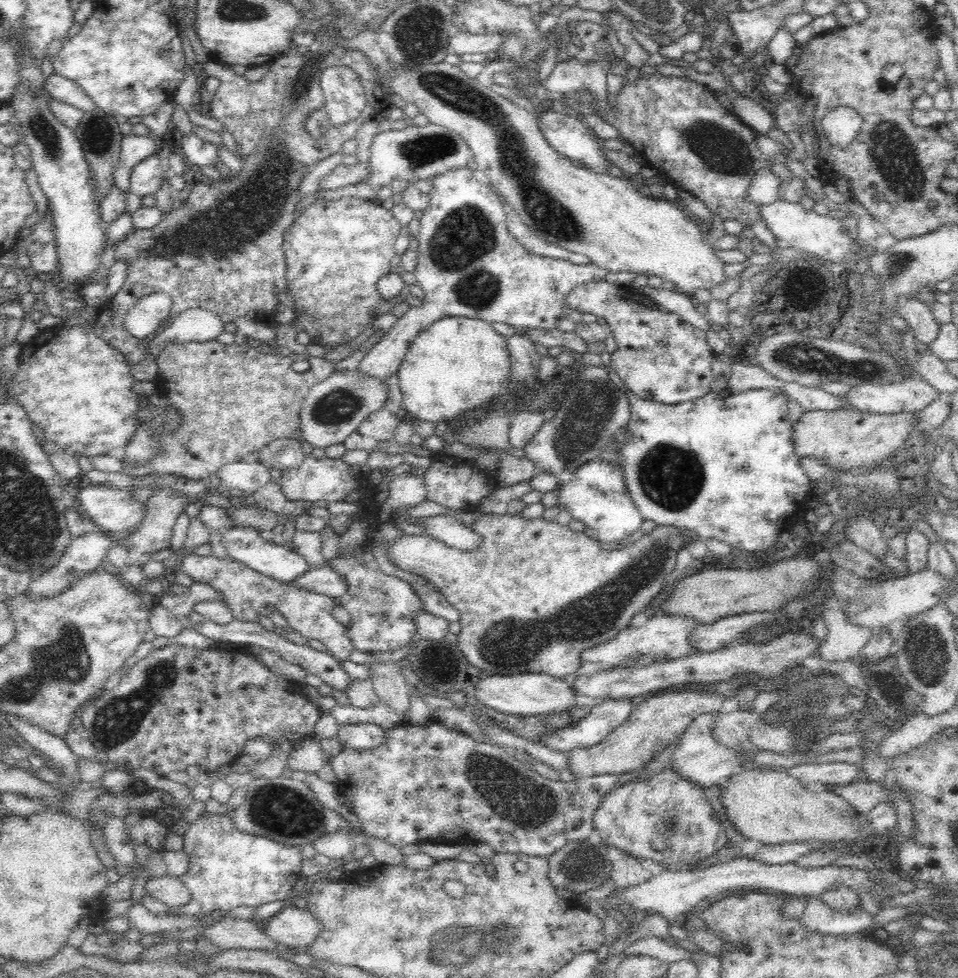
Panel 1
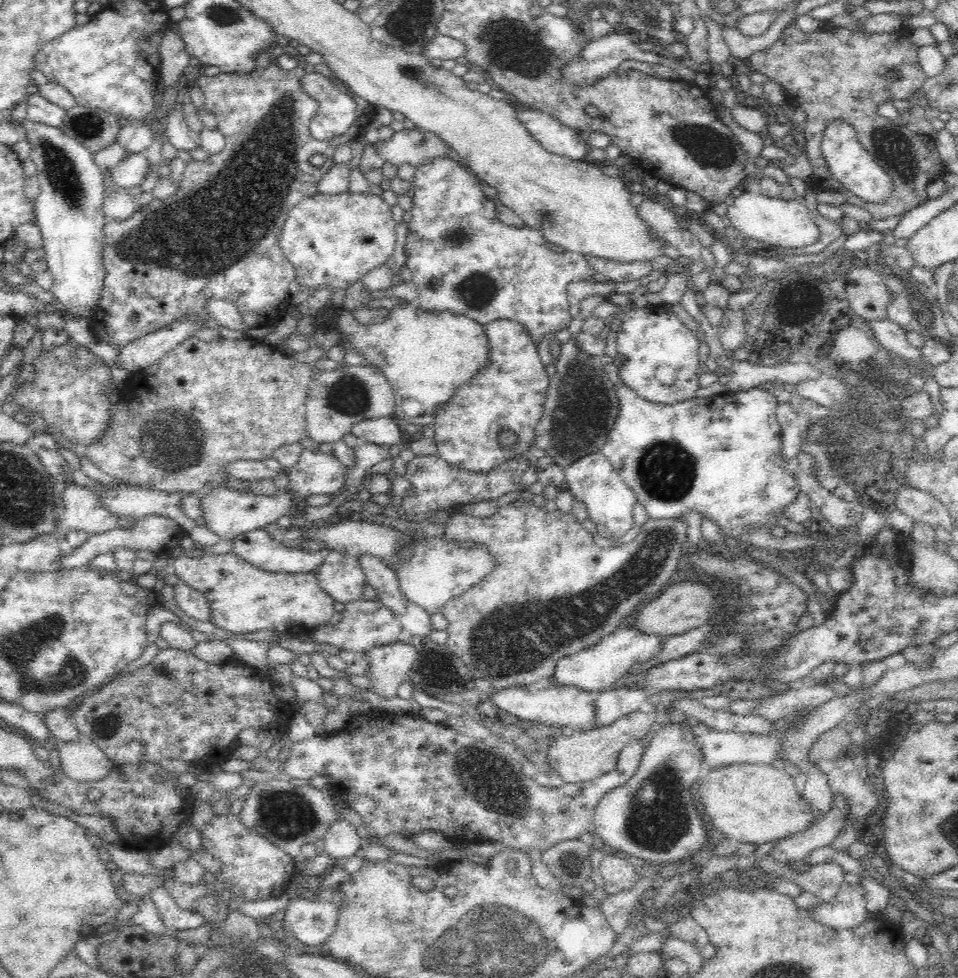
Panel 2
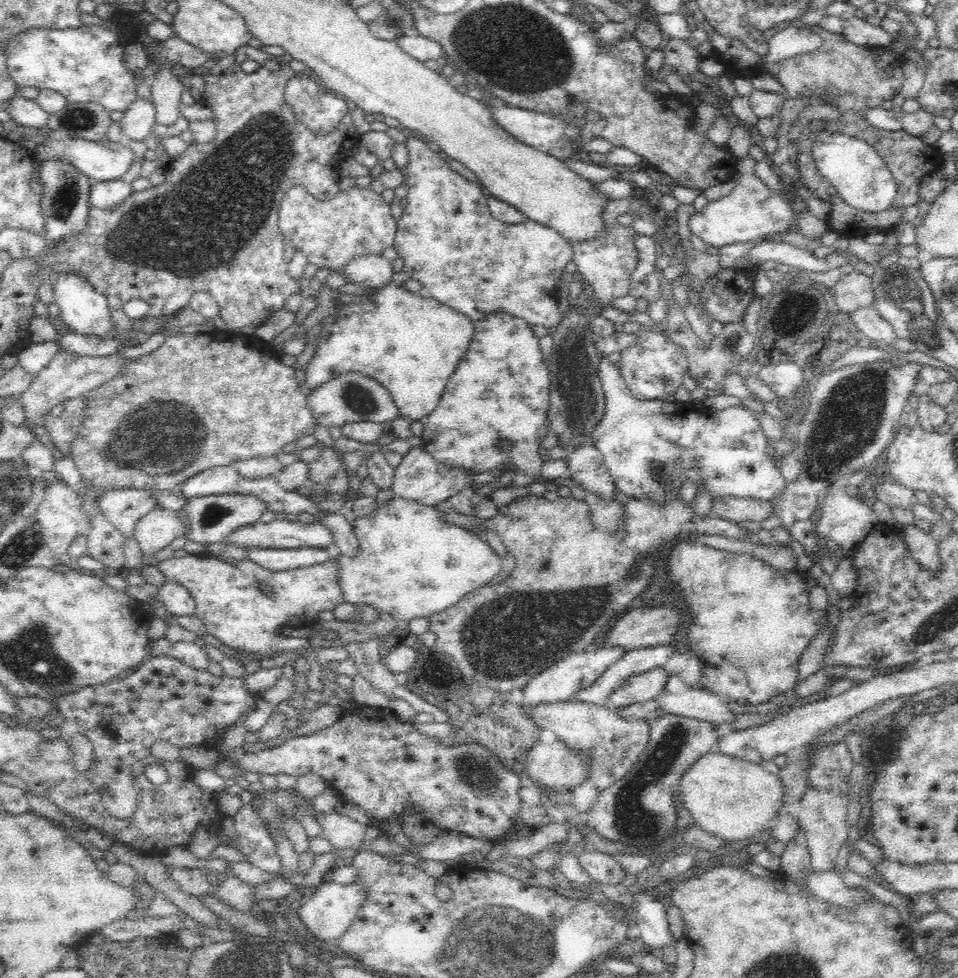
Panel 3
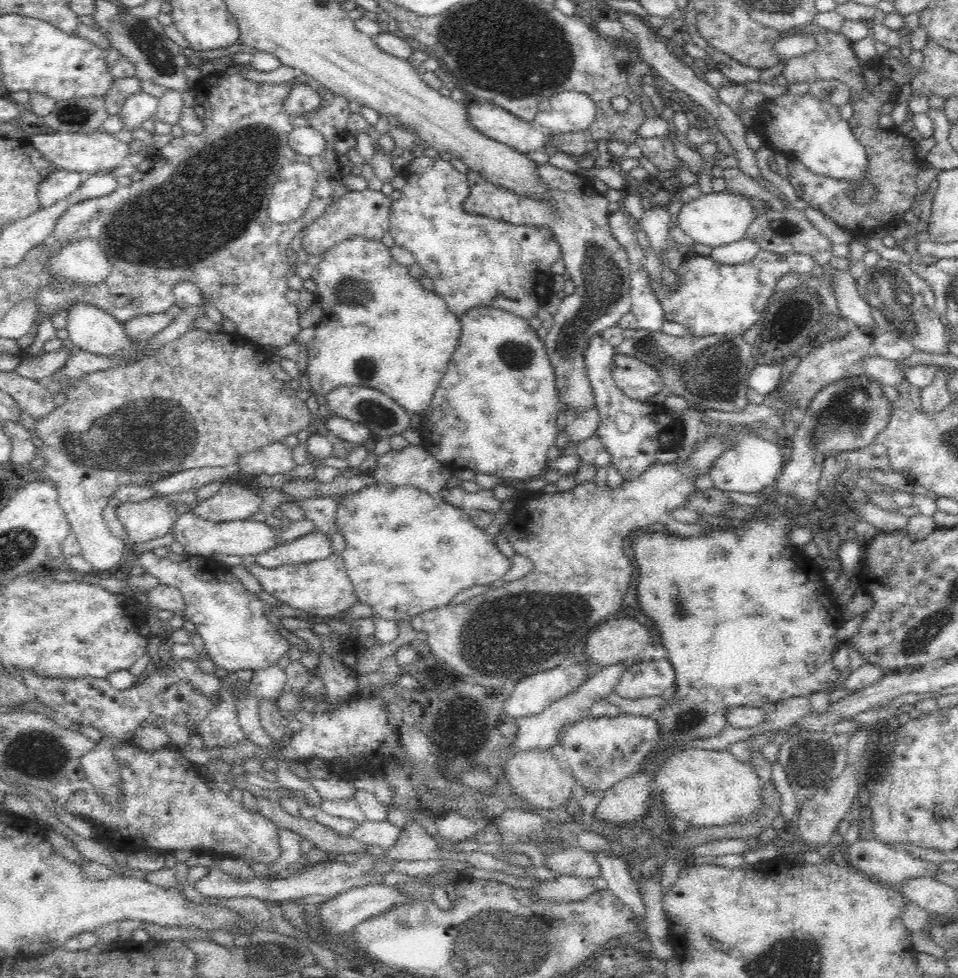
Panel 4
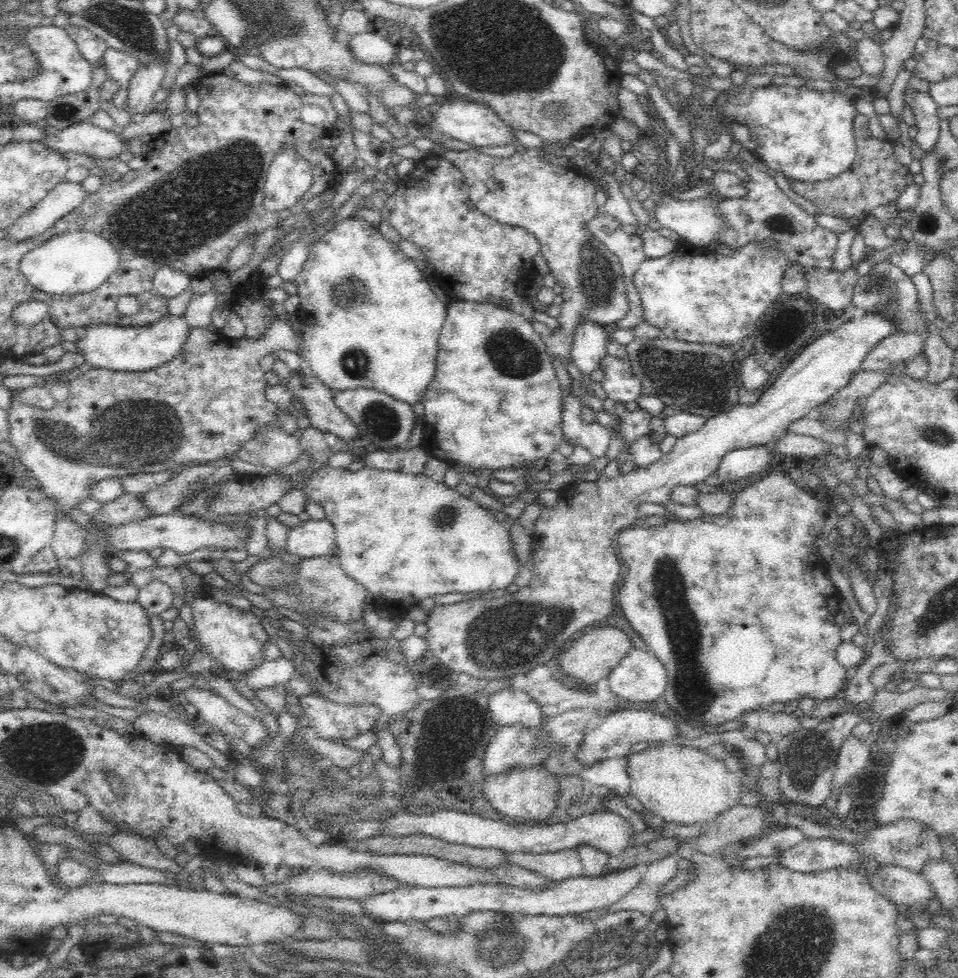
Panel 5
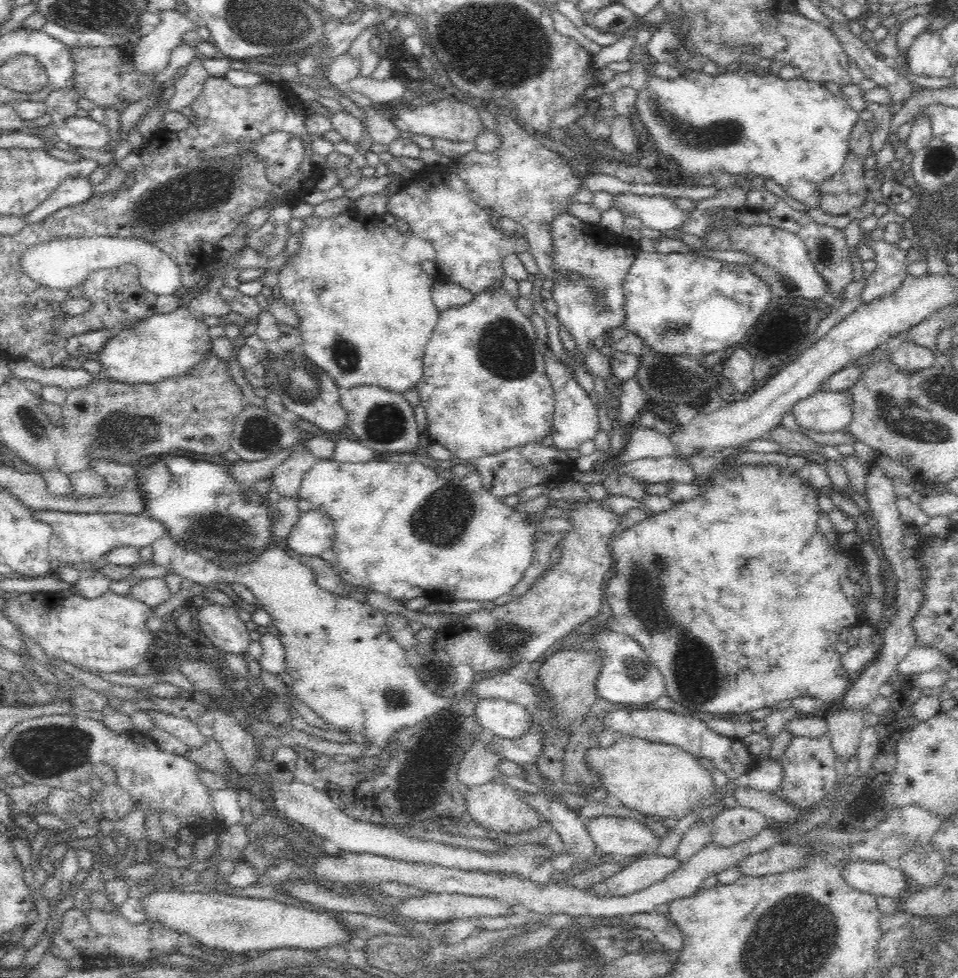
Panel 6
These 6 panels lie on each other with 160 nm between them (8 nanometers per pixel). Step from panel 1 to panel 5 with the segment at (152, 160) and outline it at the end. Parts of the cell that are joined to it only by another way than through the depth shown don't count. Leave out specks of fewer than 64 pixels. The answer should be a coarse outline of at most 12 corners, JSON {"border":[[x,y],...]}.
{"border":[[80,122],[48,131],[41,144],[67,153],[116,160],[127,151],[114,131]]}

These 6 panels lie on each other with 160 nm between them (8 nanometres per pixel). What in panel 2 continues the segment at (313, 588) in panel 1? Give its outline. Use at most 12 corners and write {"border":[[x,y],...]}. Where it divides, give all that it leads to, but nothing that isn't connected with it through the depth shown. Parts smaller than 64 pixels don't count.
{"border":[[330,549],[316,572],[344,605],[362,598],[359,558]]}

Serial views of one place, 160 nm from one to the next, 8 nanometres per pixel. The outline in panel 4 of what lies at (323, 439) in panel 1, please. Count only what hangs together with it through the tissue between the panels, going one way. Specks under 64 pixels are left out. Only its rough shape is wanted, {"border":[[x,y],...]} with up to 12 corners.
{"border":[[345,384],[325,394],[332,414],[372,436],[410,429],[411,414],[374,387]]}

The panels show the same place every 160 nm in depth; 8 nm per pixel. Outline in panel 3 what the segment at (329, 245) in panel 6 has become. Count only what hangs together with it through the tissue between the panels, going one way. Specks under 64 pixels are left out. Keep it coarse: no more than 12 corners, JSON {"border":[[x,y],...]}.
{"border":[[382,255],[343,268],[372,290],[324,326],[300,374],[346,370],[412,423],[434,412],[475,322],[388,284]]}

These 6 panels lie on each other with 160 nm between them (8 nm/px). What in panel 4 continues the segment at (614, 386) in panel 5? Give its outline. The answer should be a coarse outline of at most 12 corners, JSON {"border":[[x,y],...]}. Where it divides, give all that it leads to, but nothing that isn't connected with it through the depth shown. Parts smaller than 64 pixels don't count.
{"border":[[615,354],[618,388],[646,402],[660,395],[662,371],[639,358]]}

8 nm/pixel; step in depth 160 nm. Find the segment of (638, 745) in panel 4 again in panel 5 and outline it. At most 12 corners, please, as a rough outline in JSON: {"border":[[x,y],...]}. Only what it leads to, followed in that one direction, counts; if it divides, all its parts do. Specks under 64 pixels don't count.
{"border":[[643,708],[606,716],[582,734],[589,769],[639,742],[670,742],[676,722]]}

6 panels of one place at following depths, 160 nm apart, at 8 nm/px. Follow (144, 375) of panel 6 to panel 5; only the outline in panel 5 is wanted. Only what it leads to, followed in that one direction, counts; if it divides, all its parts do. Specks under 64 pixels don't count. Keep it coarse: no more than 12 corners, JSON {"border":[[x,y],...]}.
{"border":[[188,323],[82,326],[91,368],[152,370],[180,352]]}

